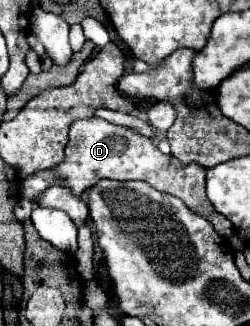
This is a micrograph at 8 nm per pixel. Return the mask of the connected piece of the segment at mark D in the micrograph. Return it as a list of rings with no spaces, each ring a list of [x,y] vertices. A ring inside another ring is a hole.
[[[100,117],[78,119],[72,123],[70,141],[66,145],[66,159],[60,165],[56,165],[56,169],[50,169],[48,173],[52,177],[44,177],[44,171],[40,171],[40,173],[24,179],[22,187],[20,187],[20,195],[24,199],[34,201],[34,197],[52,183],[64,183],[72,189],[72,193],[80,195],[84,189],[92,187],[92,183],[96,183],[104,177],[118,179],[118,181],[138,179],[138,181],[146,181],[148,185],[152,185],[164,193],[170,193],[170,195],[182,199],[190,211],[194,211],[196,215],[200,215],[204,219],[210,219],[216,233],[220,233],[224,239],[230,239],[234,235],[232,223],[224,215],[216,213],[212,203],[206,197],[206,191],[204,191],[206,169],[202,165],[198,165],[198,163],[186,165],[180,159],[176,159],[174,155],[164,155],[150,137],[140,135],[138,131],[134,131],[130,127],[114,125]]]

